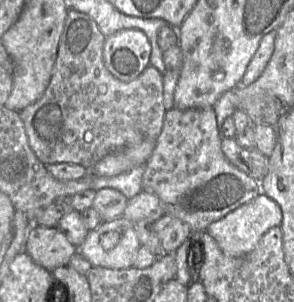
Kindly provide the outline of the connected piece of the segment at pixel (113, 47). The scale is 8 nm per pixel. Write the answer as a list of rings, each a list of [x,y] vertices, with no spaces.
[[[124,29],[107,36],[103,46],[106,68],[117,79],[135,79],[150,65],[151,44],[139,29]]]

